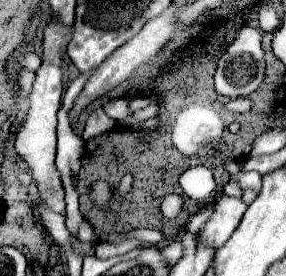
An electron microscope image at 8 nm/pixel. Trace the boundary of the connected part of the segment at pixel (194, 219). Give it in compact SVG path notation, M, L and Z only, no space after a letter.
M209 206L206 210L203 208L200 212L190 216L185 226L185 231L196 233L196 231L198 231L198 229L200 229L200 227L206 223L211 214L212 206Z

